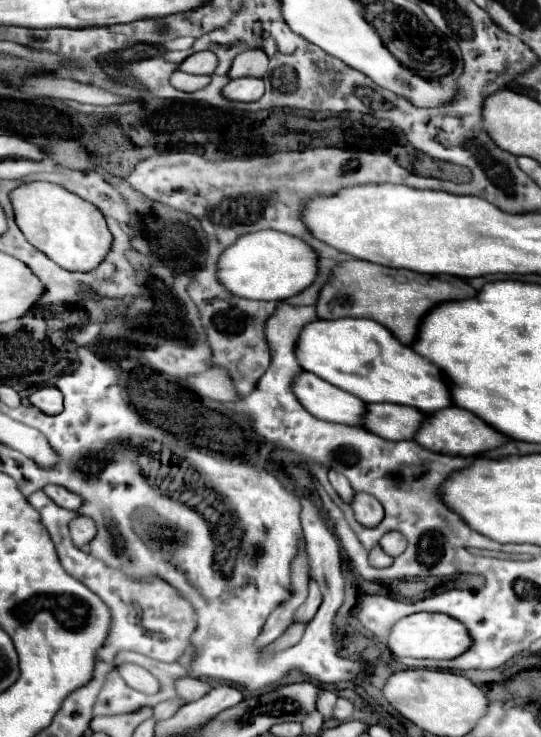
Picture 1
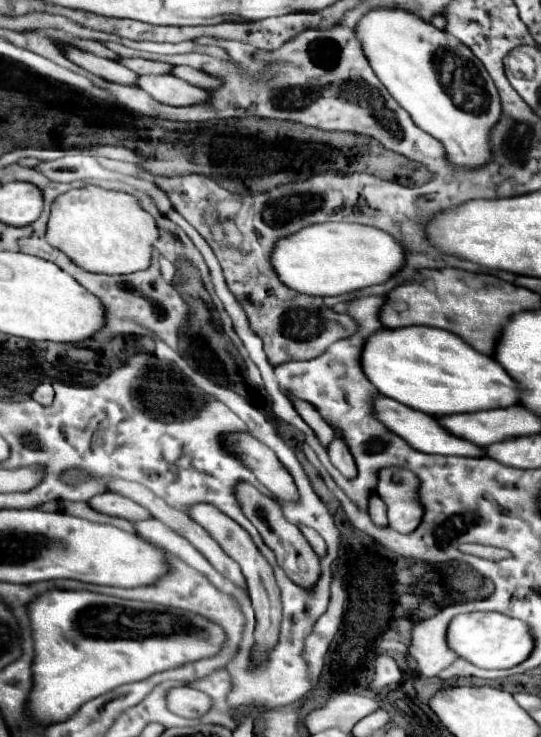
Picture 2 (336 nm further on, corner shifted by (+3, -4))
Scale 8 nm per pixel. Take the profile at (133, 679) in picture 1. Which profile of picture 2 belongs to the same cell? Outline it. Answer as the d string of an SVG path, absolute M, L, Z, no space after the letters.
M191 686L173 688L169 692L167 702L169 702L169 710L173 710L175 714L179 714L183 718L201 718L213 706L211 696L207 696L205 692L199 692Z

